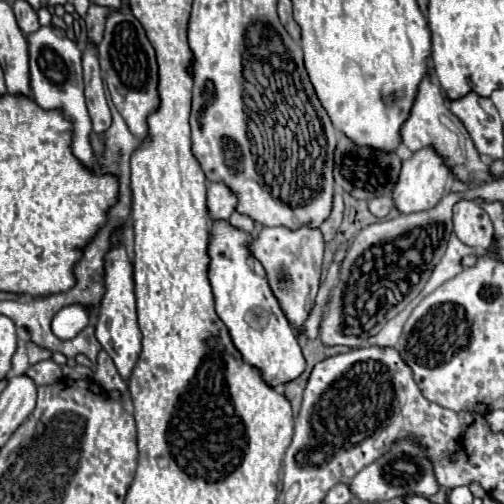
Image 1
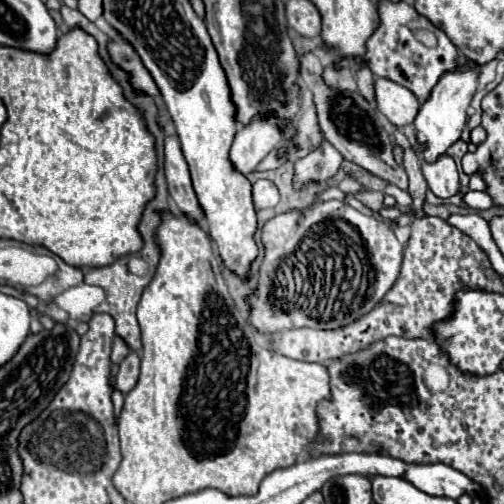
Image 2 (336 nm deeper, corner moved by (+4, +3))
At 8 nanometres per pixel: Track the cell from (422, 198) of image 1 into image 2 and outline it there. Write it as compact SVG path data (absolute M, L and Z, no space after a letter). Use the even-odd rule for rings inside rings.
M464 63L456 71L442 75L442 79L434 87L430 99L420 107L420 111L414 119L414 127L416 127L416 141L422 145L422 153L420 153L422 161L426 161L426 163L438 161L438 157L444 155L448 151L448 147L460 139L462 127L466 125L466 119L468 119L466 109L478 87L478 69L480 67L474 63Z

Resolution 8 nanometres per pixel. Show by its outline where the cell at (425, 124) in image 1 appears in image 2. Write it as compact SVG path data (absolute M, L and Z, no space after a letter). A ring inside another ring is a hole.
M390 79L376 81L376 107L396 127L410 125L420 111L420 103L418 103L416 95L410 89L402 87Z

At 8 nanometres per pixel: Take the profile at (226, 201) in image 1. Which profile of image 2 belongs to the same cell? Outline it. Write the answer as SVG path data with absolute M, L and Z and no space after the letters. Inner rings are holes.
M258 115L250 125L236 131L232 149L230 149L230 161L234 169L242 175L248 175L256 169L256 165L280 145L282 133L278 131L278 119L268 117L264 119Z

